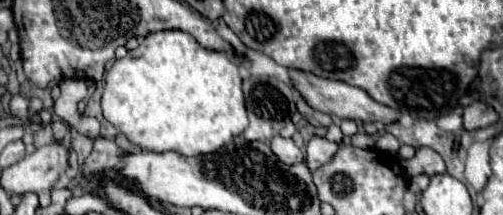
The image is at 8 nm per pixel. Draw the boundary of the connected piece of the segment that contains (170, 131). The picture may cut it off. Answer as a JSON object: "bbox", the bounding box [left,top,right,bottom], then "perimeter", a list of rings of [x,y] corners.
{"bbox":[102,30,248,156],"perimeter":[[[164,30],[140,38],[138,48],[116,60],[106,74],[102,112],[126,138],[152,152],[180,152],[184,156],[210,154],[242,134],[248,126],[248,116],[242,96],[242,78],[238,66],[220,50],[200,46],[188,32]]]}

